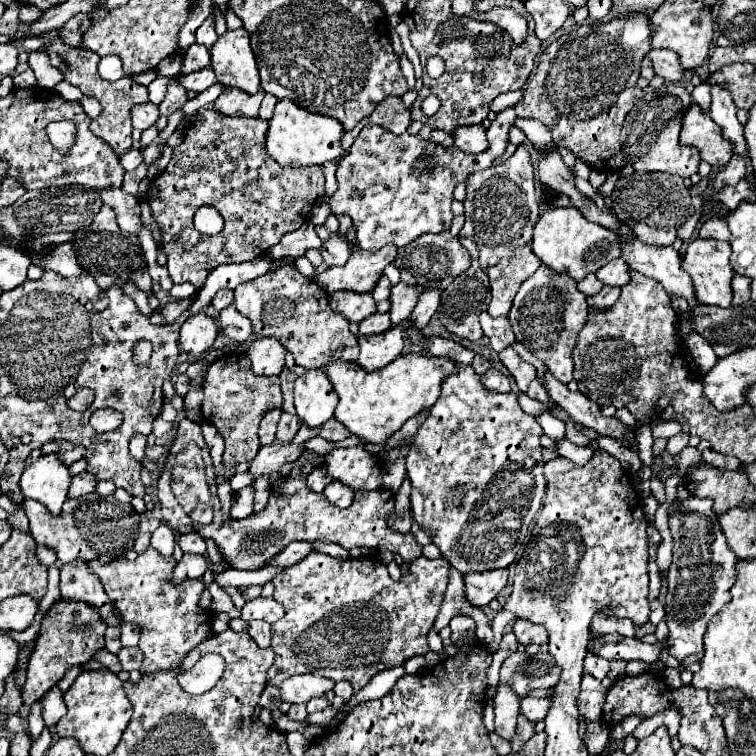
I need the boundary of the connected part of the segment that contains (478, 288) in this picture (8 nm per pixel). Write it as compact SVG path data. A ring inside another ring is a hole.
M461 237L459 239L461 245L465 249L469 249L469 253L473 255L473 265L461 273L453 285L449 285L443 293L441 293L441 307L437 311L439 315L439 321L441 325L449 331L449 333L455 333L457 337L461 339L471 339L471 341L477 341L483 337L483 329L481 329L481 323L479 323L479 313L481 311L487 311L489 307L489 301L491 301L491 287L489 287L489 277L481 271L479 267L479 249L475 247L475 243L471 239L465 239Z

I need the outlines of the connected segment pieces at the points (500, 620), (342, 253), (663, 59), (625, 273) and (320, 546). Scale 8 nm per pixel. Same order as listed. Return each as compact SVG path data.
M503 609L503 611L499 611L497 615L495 615L495 619L491 621L491 627L493 627L494 639L491 644L488 646L488 651L491 654L494 654L500 646L502 637L503 637L503 627L507 625L507 623L511 623L511 621L515 621L517 617L513 615L513 613L509 613L507 609Z
M333 235L331 239L327 239L321 247L321 253L323 253L323 259L329 267L333 265L345 265L353 253L353 247L355 243L351 243L347 237L343 235Z
M651 49L649 51L649 59L653 61L653 69L659 77L663 77L665 81L683 81L683 67L681 61L677 57L677 53L667 51L667 49Z
M619 257L619 259L613 259L609 261L605 267L601 267L597 271L597 279L601 279L605 285L617 285L617 287L623 287L627 281L629 281L629 267L625 265L625 261Z
M313 543L313 547L321 553L327 553L331 557L337 557L337 559L349 559L349 551L345 551L341 545L337 543Z

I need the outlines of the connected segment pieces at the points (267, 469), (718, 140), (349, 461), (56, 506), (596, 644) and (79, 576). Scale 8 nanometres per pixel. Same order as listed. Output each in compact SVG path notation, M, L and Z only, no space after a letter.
M301 423L299 433L295 435L295 439L293 439L289 445L285 445L285 443L281 443L281 441L275 439L273 445L261 447L259 453L257 453L257 457L251 461L249 473L251 473L253 477L265 475L265 473L269 475L269 473L273 473L273 471L279 471L285 463L297 461L299 455L305 451L305 443L307 443L309 439L317 437L319 431L321 431L321 427L309 429L309 425Z
M693 103L683 115L679 141L681 145L697 147L701 159L711 167L725 167L733 155L733 145L723 139L719 125L709 115L705 115L697 103Z
M339 447L325 457L325 463L329 475L355 491L373 491L381 487L379 459L365 447Z
M41 455L21 475L21 491L25 497L43 503L53 515L61 513L61 505L67 499L69 481L73 479L69 467L59 455Z
M601 635L597 641L589 641L587 649L599 657L605 657L609 661L617 661L617 659L625 659L625 661L645 661L645 663L653 663L659 659L661 653L661 645L649 645L643 643L639 639L629 639L623 635Z
M73 561L73 565L61 567L61 599L87 601L99 609L107 625L121 625L117 609L111 605L99 577L89 569L87 561Z

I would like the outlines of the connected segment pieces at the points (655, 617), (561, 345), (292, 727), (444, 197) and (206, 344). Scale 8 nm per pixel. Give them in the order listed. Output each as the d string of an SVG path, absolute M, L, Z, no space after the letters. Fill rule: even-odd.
M659 599L651 601L651 613L649 613L649 621L651 621L653 625L657 625L657 623L659 623L663 617L665 617L665 605L663 605Z
M541 265L529 279L521 283L509 311L511 327L517 343L527 347L537 359L541 359L549 373L561 383L573 381L573 359L571 351L577 345L579 329L587 321L587 297L577 289L577 283L565 275Z
M285 715L281 717L281 719L275 719L275 727L279 729L279 731L283 731L283 733L289 733L289 731L299 731L299 733L305 733L309 727L311 727L311 723L307 723L307 721L291 721L291 719L287 719Z
M507 107L501 113L497 113L495 121L487 129L489 149L481 155L469 155L469 153L461 153L461 149L457 149L457 147L443 147L443 145L427 143L427 141L419 139L417 135L409 135L409 133L393 135L373 123L365 125L361 129L359 137L349 147L349 153L339 161L339 167L337 167L339 189L329 199L331 211L335 215L337 213L351 215L359 247L365 251L371 251L371 253L379 251L383 245L389 245L389 243L393 243L397 247L405 247L407 243L415 241L417 237L421 237L425 233L441 233L451 227L451 219L453 219L451 201L453 201L455 185L459 181L465 181L471 173L491 167L493 159L497 159L499 155L505 153L505 147L509 143L509 129L515 125L515 119L517 119L517 115L515 115L513 107Z
M201 313L191 315L183 325L179 333L179 345L187 353L187 361L197 359L205 351L209 351L217 339L217 323L213 317Z

